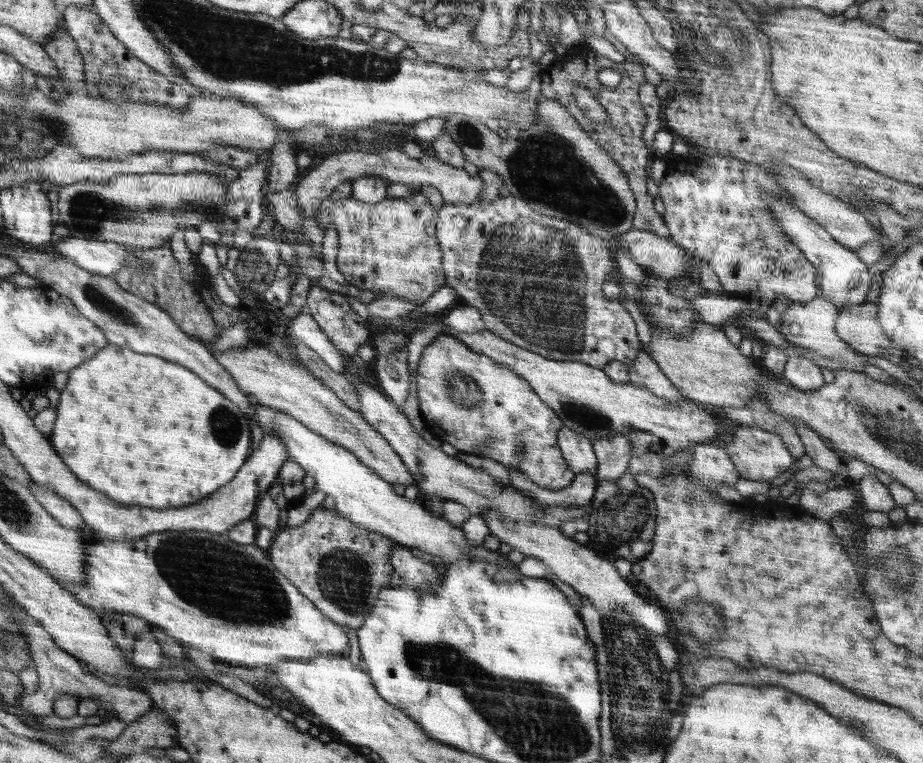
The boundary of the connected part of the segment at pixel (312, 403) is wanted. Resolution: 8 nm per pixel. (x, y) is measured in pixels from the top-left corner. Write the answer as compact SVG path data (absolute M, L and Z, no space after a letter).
M248 346L240 349L233 347L220 352L212 353L214 358L224 367L228 374L232 375L232 380L236 382L236 386L240 388L240 392L248 398L250 395L257 398L257 403L260 406L268 406L280 412L292 416L298 422L305 423L309 430L316 431L322 438L328 439L329 442L337 446L344 447L350 453L354 454L362 464L369 466L382 480L390 484L403 484L404 486L415 485L412 475L408 472L406 465L402 459L393 451L392 446L370 426L361 414L350 409L346 404L342 403L330 388L326 387L319 379L316 379L313 374L308 372L306 368L298 362L292 362L285 358L280 358L273 350L262 346Z

